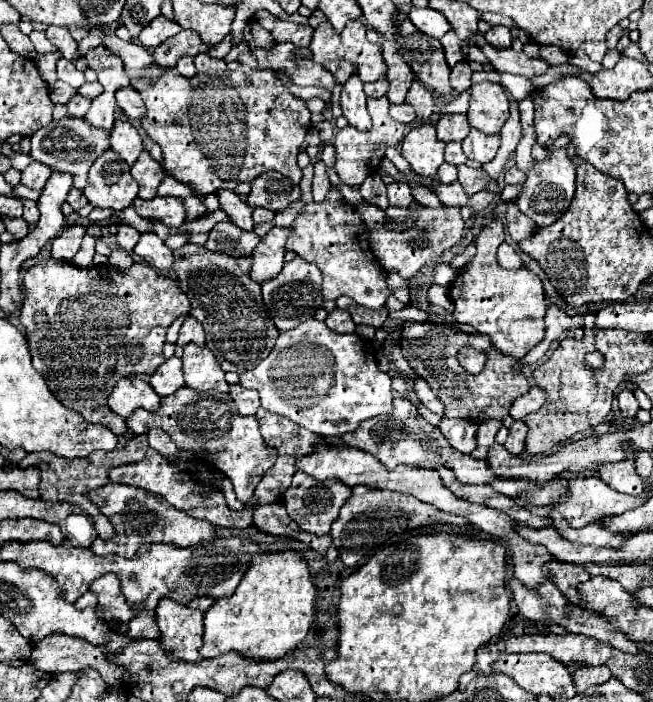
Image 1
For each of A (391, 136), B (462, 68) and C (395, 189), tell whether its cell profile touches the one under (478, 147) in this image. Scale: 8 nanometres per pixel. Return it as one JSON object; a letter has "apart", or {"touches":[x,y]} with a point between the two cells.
{"A":"apart","B":"apart","C":"apart"}

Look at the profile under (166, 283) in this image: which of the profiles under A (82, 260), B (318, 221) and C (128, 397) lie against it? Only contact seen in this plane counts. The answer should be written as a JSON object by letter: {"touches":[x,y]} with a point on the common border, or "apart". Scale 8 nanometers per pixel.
{"A":{"touches":[81,267]},"B":"apart","C":{"touches":[110,393]}}

